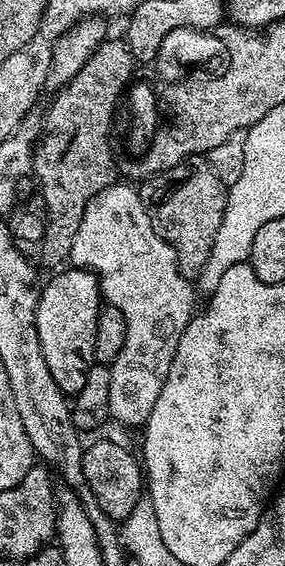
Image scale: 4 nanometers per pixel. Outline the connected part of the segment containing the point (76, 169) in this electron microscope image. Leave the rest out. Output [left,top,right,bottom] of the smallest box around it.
[32,39,136,267]

